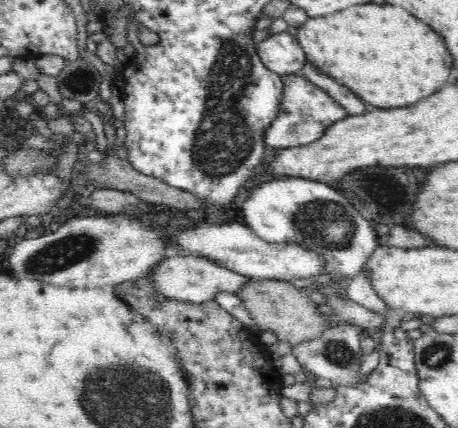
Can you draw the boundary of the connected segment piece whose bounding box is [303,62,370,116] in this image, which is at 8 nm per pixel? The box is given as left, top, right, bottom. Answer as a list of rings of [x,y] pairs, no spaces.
[[[306,63],[303,72],[307,79],[316,86],[324,89],[335,101],[346,111],[346,116],[364,116],[368,114],[370,106],[360,98],[354,98],[354,94],[350,94],[350,90],[342,90],[342,86],[338,86],[336,82],[322,76],[316,69],[312,69],[310,63]]]

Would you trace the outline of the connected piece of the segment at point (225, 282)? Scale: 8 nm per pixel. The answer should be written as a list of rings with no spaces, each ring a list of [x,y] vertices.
[[[181,255],[166,257],[156,273],[152,273],[151,278],[158,283],[165,294],[173,295],[174,298],[186,299],[188,302],[208,302],[220,294],[228,292],[239,296],[242,289],[252,280],[252,277],[246,276],[237,270],[232,270],[217,259],[207,256]]]

